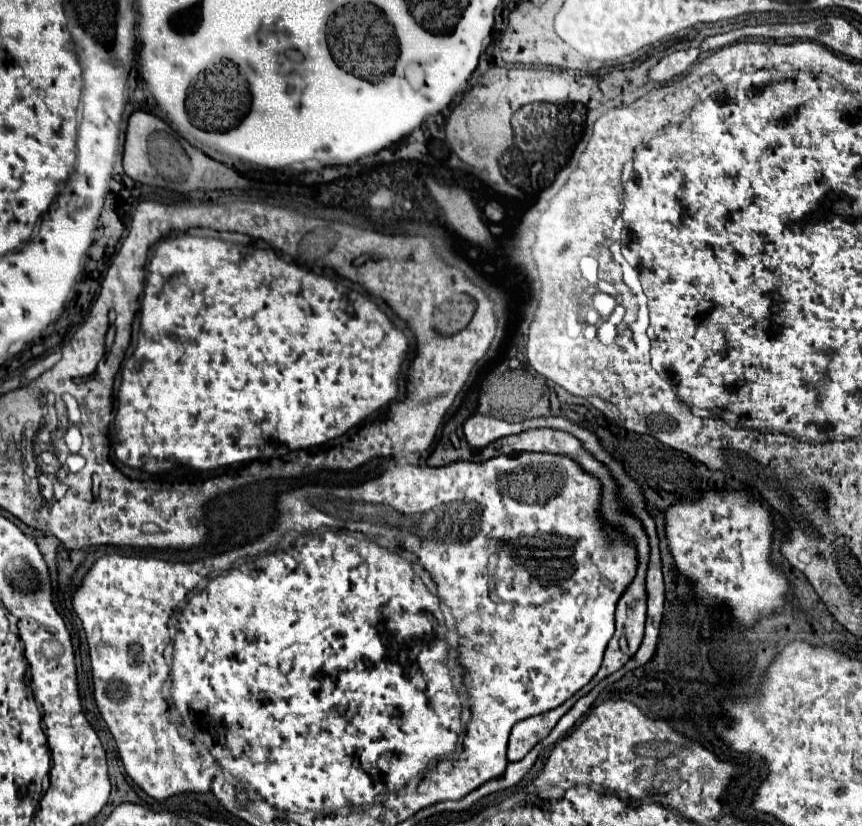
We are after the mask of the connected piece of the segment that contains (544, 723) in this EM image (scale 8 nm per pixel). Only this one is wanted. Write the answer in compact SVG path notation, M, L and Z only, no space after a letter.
M568 701L568 705L560 705L552 709L552 713L542 713L536 717L524 719L512 729L512 737L508 743L508 761L522 759L538 741L542 741L558 723L558 719L574 705L574 701Z

